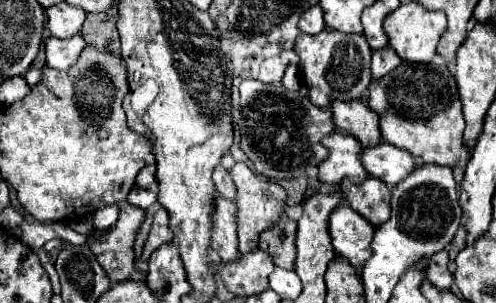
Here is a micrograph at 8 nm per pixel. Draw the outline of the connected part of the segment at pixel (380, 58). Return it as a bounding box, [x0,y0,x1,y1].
[295,27,403,109]

